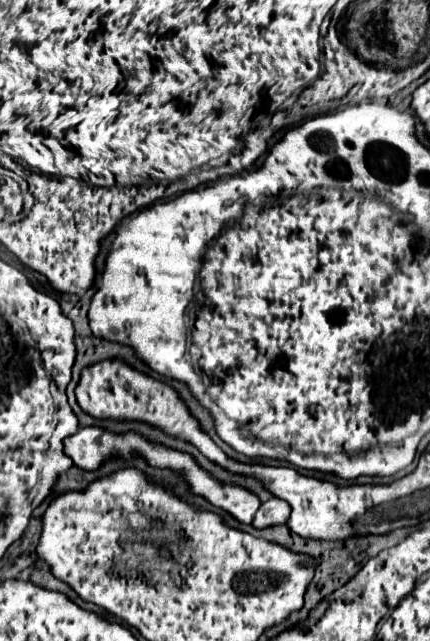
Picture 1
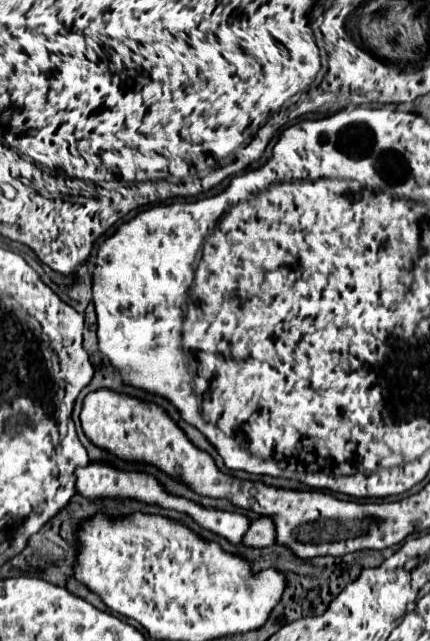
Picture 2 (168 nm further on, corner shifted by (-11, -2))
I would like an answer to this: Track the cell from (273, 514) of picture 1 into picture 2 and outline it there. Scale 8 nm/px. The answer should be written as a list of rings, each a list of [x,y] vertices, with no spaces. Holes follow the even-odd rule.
[[[260,516],[256,518],[248,532],[244,534],[242,540],[246,546],[254,546],[254,548],[262,548],[262,546],[270,546],[276,542],[276,526],[274,520],[270,516]]]

